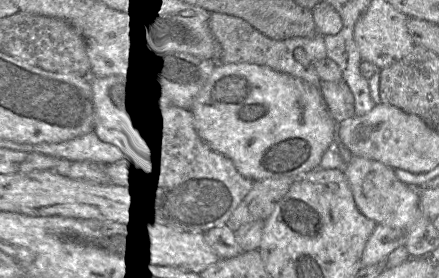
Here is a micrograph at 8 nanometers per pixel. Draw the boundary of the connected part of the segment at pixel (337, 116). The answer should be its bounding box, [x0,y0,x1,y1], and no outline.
[321,80,355,124]

